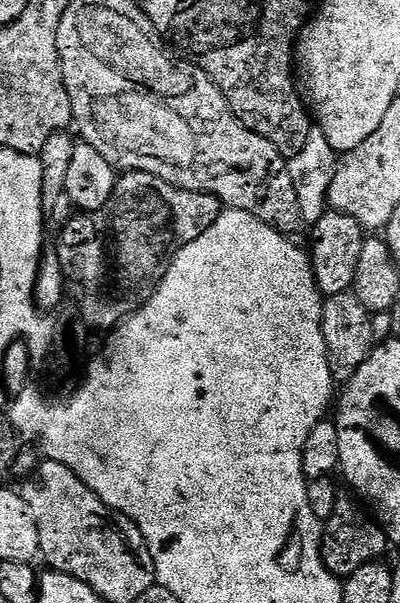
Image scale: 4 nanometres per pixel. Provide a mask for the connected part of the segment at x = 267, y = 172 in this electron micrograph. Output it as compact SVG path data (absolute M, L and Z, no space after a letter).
M188 59L186 64L182 65L182 69L176 71L176 73L152 73L148 77L144 73L128 73L126 77L130 77L130 81L134 81L134 85L138 85L138 81L142 81L142 85L146 85L146 89L156 89L156 91L152 91L152 93L146 91L146 101L70 101L73 124L75 126L78 124L78 133L82 136L79 138L85 144L96 147L96 151L100 151L100 155L104 155L104 159L110 157L108 163L114 166L115 170L156 175L160 179L164 179L164 183L172 183L184 191L211 193L213 197L222 202L225 208L248 211L248 215L252 215L258 221L268 223L273 229L277 229L279 233L295 235L294 233L303 231L304 224L301 209L297 203L292 177L290 177L287 169L287 158L283 157L282 152L276 147L272 147L272 143L268 143L268 139L256 135L248 127L244 127L238 122L236 115L228 107L224 95L216 87L216 83L212 83L210 76L199 65L195 65L193 61Z

